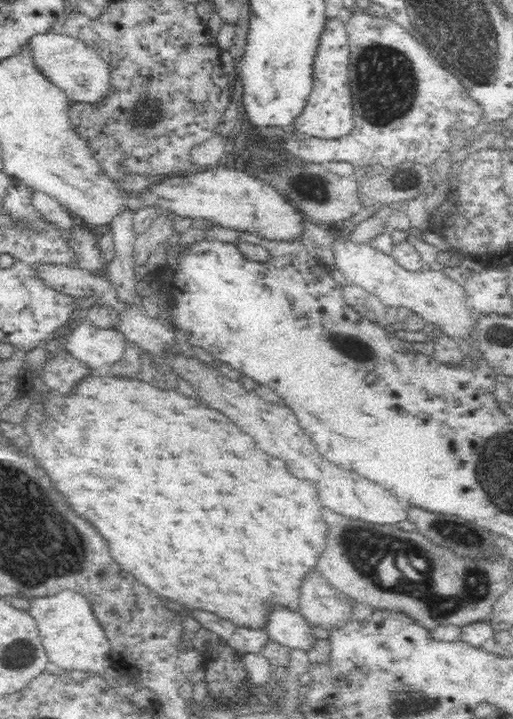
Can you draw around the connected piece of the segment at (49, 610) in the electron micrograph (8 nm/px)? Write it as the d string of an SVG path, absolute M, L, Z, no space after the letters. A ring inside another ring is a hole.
M66 590L64 600L62 600L62 594L52 598L38 598L32 604L30 612L42 628L42 644L46 648L48 658L54 664L76 672L90 670L90 673L102 673L109 668L112 650L110 641L104 634L100 622L96 620L92 606L82 594L78 594L76 590Z

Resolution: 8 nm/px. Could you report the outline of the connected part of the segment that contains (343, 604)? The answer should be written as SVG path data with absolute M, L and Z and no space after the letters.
M312 570L300 586L301 616L316 630L336 627L351 618L351 598Z

